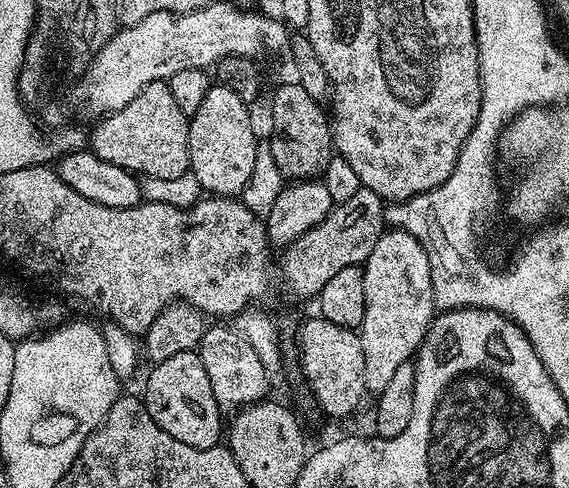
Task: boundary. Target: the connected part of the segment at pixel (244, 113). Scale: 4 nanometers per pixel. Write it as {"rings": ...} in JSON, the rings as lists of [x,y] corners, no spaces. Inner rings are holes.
{"rings":[[[214,85],[206,93],[198,113],[188,121],[189,168],[201,183],[203,190],[212,197],[236,197],[241,194],[254,173],[258,136],[252,128],[249,104],[230,93],[230,89]]]}

